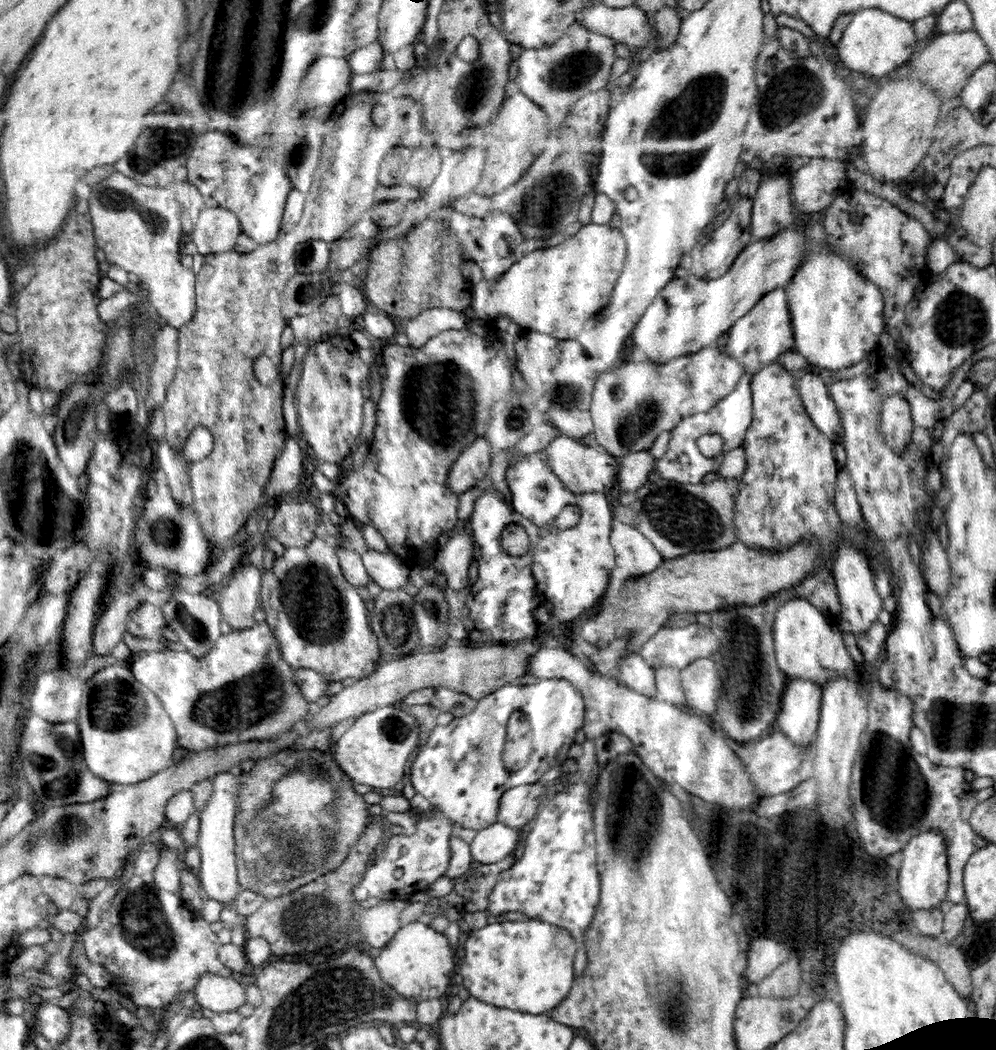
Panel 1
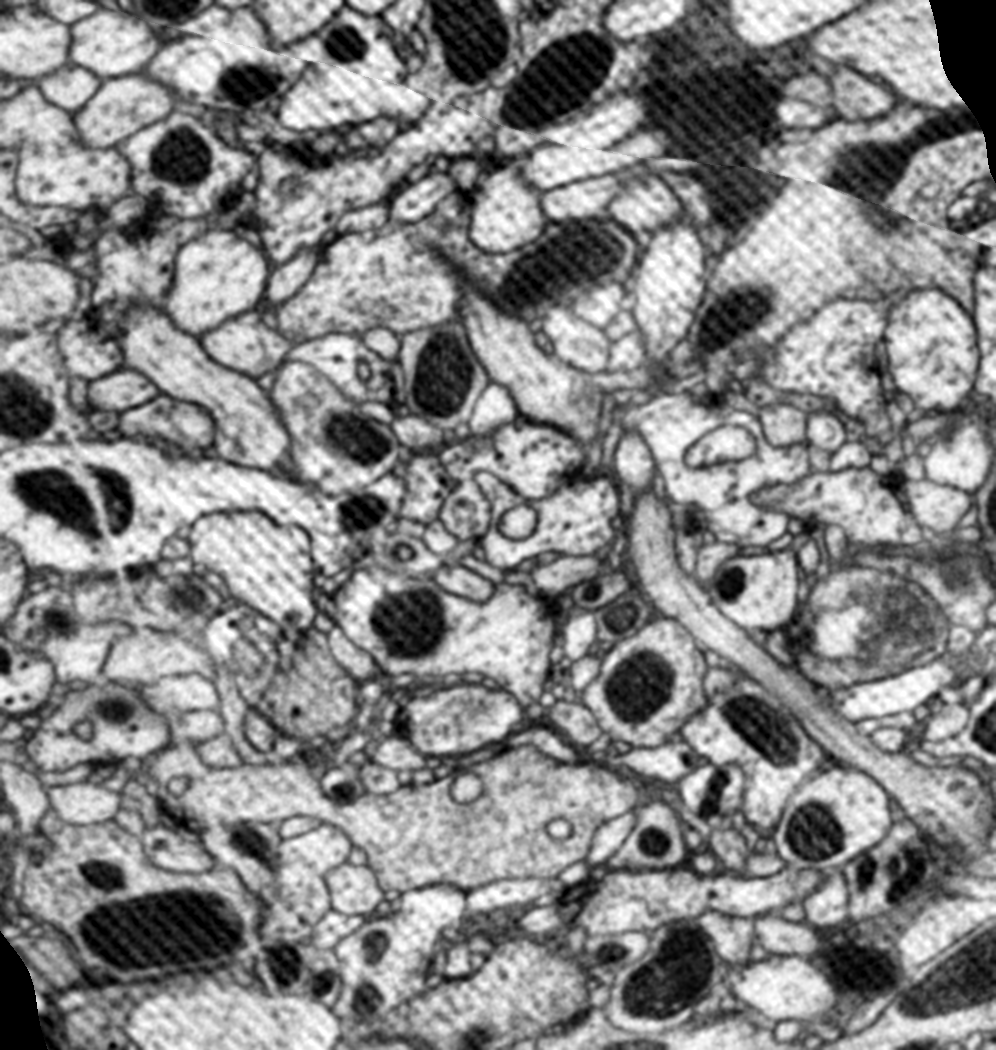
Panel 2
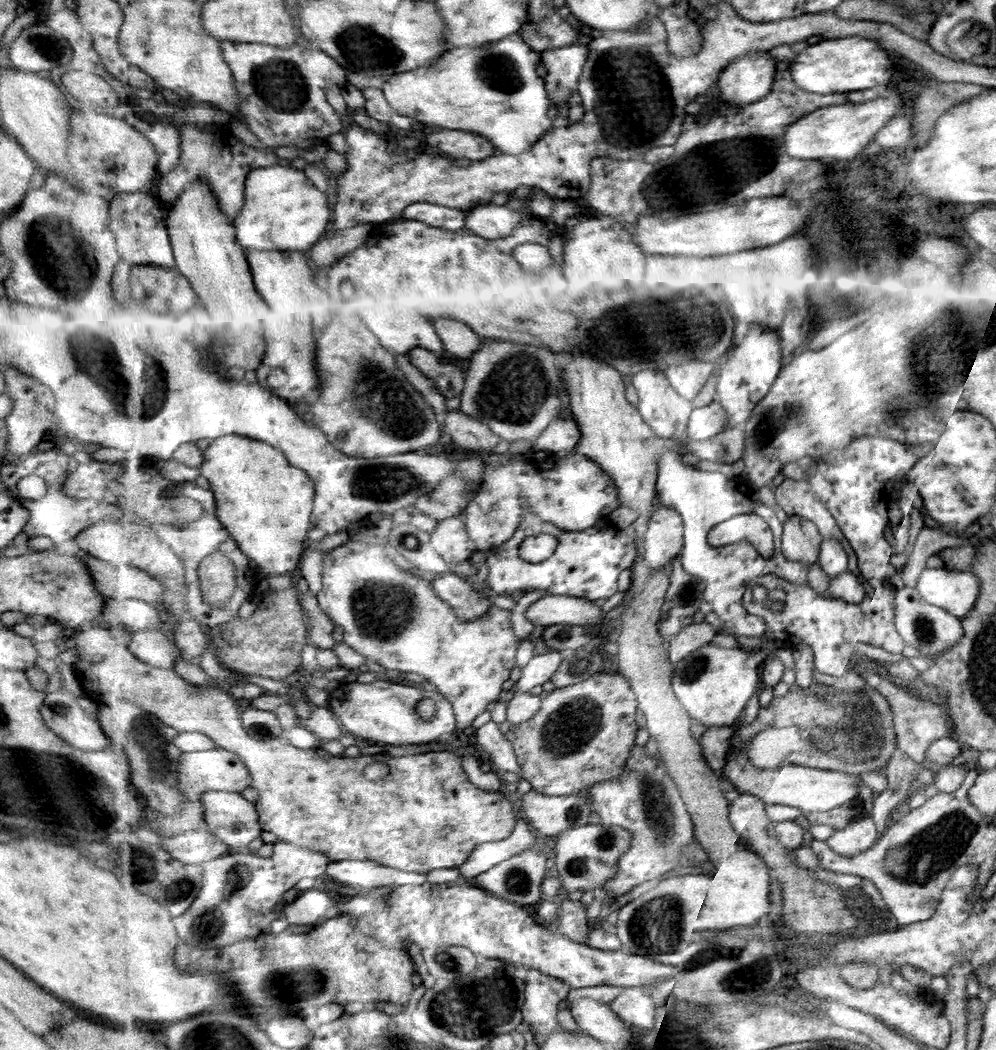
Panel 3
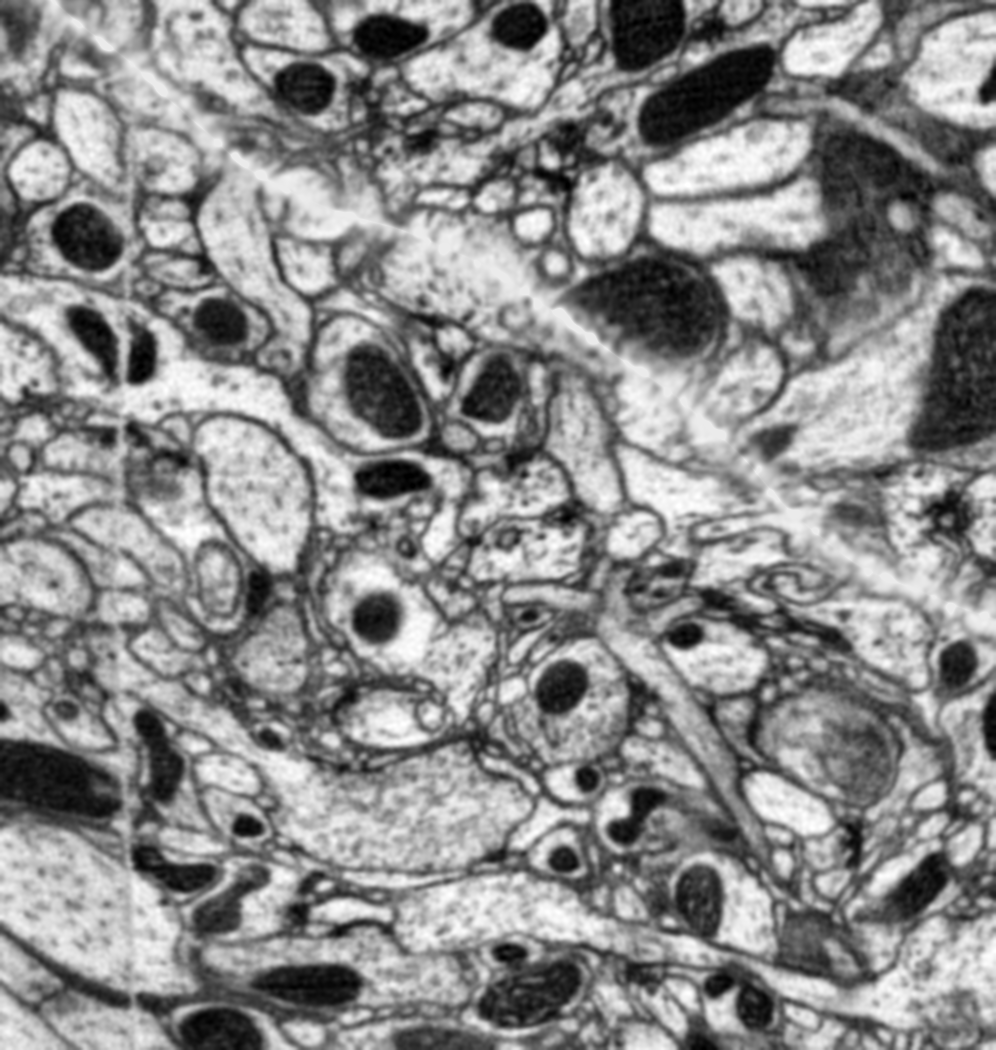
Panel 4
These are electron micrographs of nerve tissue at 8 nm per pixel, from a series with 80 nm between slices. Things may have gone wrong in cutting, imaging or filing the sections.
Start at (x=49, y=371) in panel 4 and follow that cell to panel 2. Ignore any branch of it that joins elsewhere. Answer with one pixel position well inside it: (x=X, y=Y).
(x=5, y=580)

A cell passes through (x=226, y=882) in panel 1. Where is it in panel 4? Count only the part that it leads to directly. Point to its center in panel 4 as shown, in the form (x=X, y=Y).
(x=772, y=798)

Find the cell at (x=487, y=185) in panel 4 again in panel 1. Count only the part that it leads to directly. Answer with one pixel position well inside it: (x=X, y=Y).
(x=859, y=603)

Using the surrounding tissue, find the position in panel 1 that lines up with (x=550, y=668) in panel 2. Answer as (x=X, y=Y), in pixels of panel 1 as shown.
(x=359, y=525)

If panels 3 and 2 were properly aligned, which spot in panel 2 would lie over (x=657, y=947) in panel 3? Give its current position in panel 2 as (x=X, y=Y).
(x=823, y=850)

